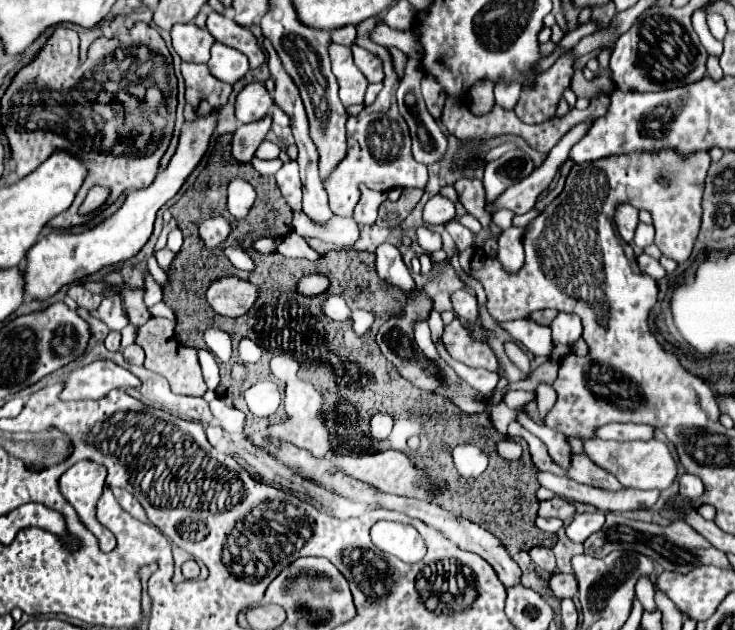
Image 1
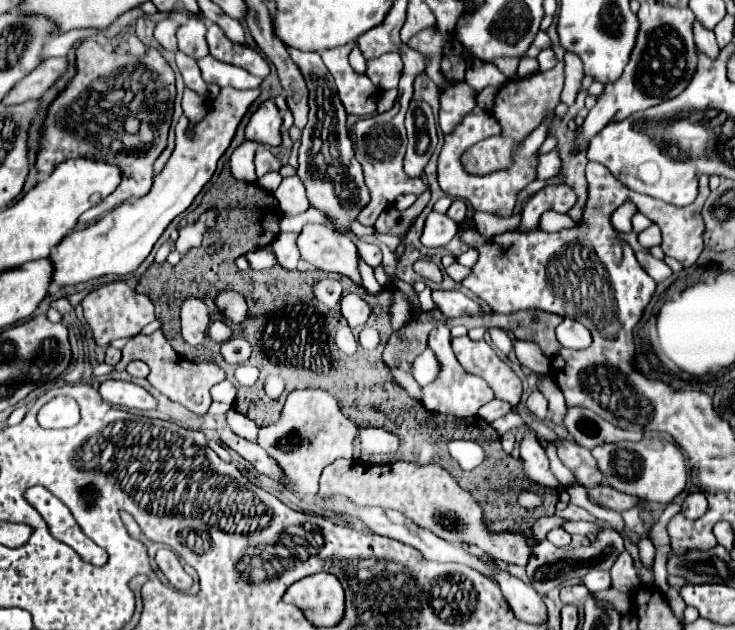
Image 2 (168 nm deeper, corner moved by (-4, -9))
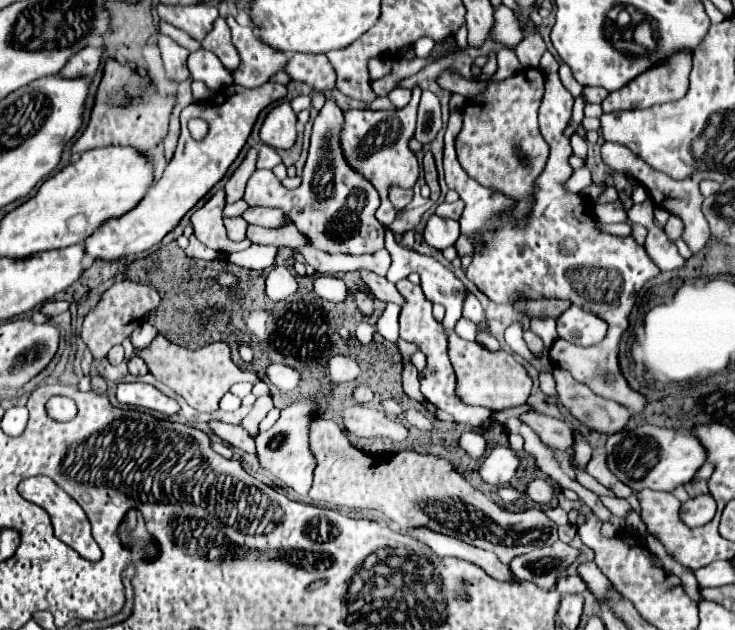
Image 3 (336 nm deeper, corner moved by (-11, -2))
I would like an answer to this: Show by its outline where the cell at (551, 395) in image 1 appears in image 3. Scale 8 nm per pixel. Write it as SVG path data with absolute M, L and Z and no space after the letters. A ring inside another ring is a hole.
M603 497L603 503L605 503L605 507L611 511L611 513L615 513L615 515L621 515L621 517L625 517L631 509L629 509L629 503L627 501L621 501L621 499L609 499L609 497Z

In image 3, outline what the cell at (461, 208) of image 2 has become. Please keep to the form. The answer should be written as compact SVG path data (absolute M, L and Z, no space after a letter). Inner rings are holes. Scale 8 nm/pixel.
M455 201L455 203L441 203L435 211L437 215L443 215L443 217L453 217L453 219L459 219L461 213L463 213L463 201Z

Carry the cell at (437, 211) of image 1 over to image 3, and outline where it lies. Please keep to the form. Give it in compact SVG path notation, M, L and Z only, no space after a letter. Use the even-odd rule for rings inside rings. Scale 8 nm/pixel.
M431 215L429 221L427 221L427 227L425 227L425 241L443 251L451 245L455 245L455 241L459 239L459 223L455 219L445 219L445 217L439 217L439 215Z

